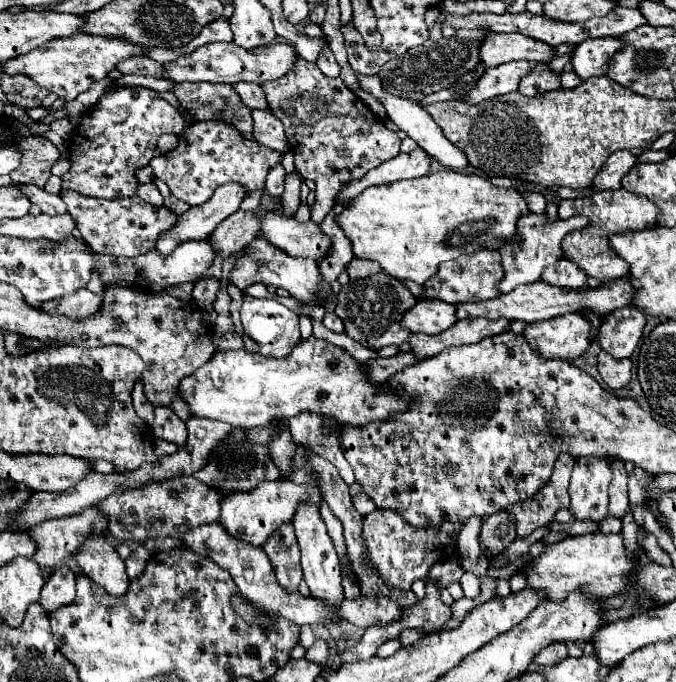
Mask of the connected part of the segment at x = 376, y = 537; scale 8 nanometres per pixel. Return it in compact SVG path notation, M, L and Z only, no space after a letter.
M376 509L370 515L364 517L364 531L362 539L366 545L368 563L374 565L388 585L410 589L414 579L424 579L428 569L442 557L450 557L456 551L456 537L462 529L462 523L450 523L444 521L438 527L422 529L412 527L406 523L396 511L390 509Z

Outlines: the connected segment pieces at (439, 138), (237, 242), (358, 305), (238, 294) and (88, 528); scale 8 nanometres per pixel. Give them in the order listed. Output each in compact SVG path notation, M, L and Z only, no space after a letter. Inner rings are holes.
M356 73L356 76L358 77L358 81L360 81L360 87L362 87L366 93L374 95L374 99L378 99L378 101L384 105L388 117L398 125L398 129L404 131L410 139L414 139L414 141L416 141L428 155L432 155L440 165L444 165L444 167L448 167L448 169L454 169L454 171L464 171L464 169L470 165L468 159L466 159L466 155L464 155L458 147L454 147L454 143L450 143L450 141L442 135L442 129L440 129L440 127L436 125L436 121L424 111L424 107L420 107L420 103L410 103L408 99L402 99L402 97L396 97L396 95L388 93L388 91L382 87L382 81L380 81L378 75L361 75Z
M236 211L226 217L226 221L218 223L218 227L210 235L210 243L214 251L218 251L218 259L210 265L210 271L202 275L202 279L222 279L222 263L226 257L242 251L254 237L258 235L258 215L252 211Z
M376 273L366 279L348 281L338 293L336 315L344 321L346 335L362 343L366 349L378 349L384 345L402 345L410 331L402 329L400 321L404 311L416 303L416 297L394 277L386 273Z
M232 284L228 285L227 290L231 297L230 317L234 325L234 332L239 334L240 336L243 336L244 331L240 321L240 311L239 311L242 305L243 292Z
M88 507L80 515L50 519L30 527L28 535L38 543L38 555L34 555L34 561L40 567L56 567L62 559L72 557L82 539L90 533L104 533L106 525L106 517L96 507Z

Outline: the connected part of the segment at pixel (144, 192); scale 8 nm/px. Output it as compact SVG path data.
M142 183L142 185L138 185L136 195L138 195L140 199L144 199L146 203L154 205L154 207L164 205L164 197L160 195L160 191L158 191L158 187L156 187L154 183Z

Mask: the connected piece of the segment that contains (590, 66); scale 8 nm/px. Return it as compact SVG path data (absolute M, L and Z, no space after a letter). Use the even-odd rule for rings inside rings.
M586 39L578 43L570 59L574 65L574 73L580 79L606 75L608 61L618 49L622 49L622 43L618 39Z

